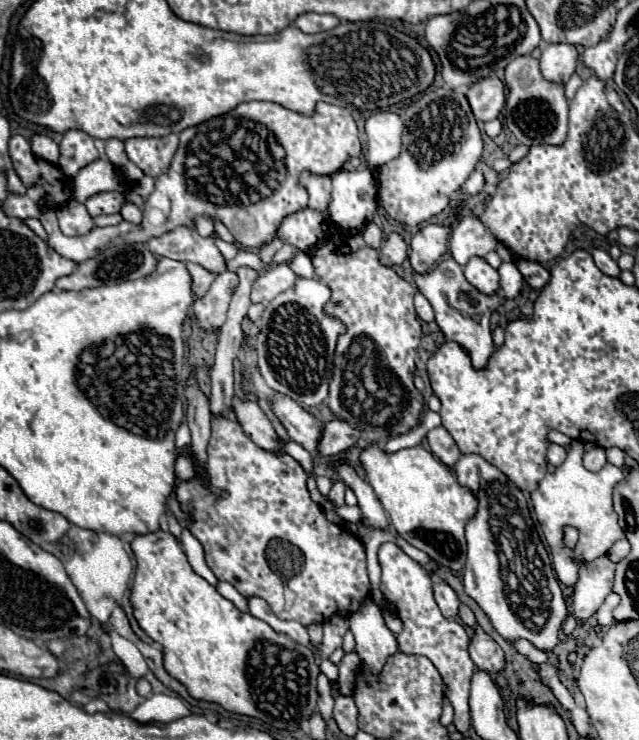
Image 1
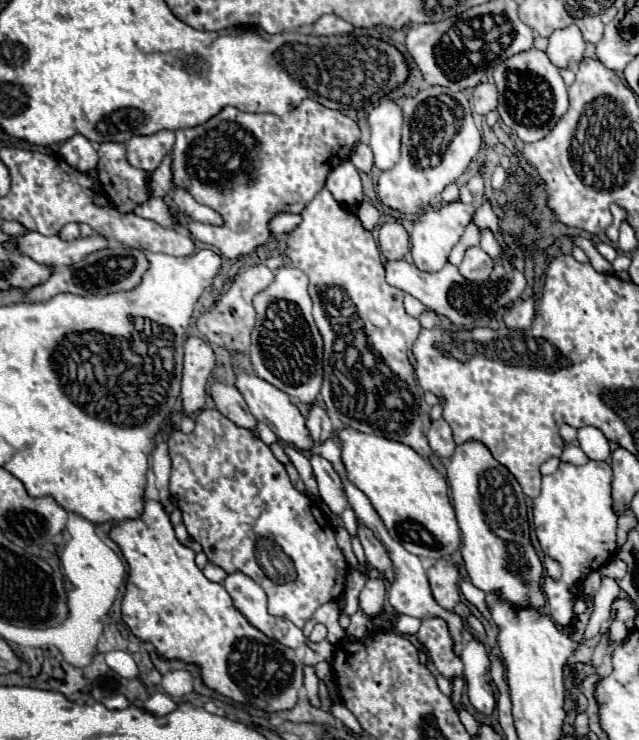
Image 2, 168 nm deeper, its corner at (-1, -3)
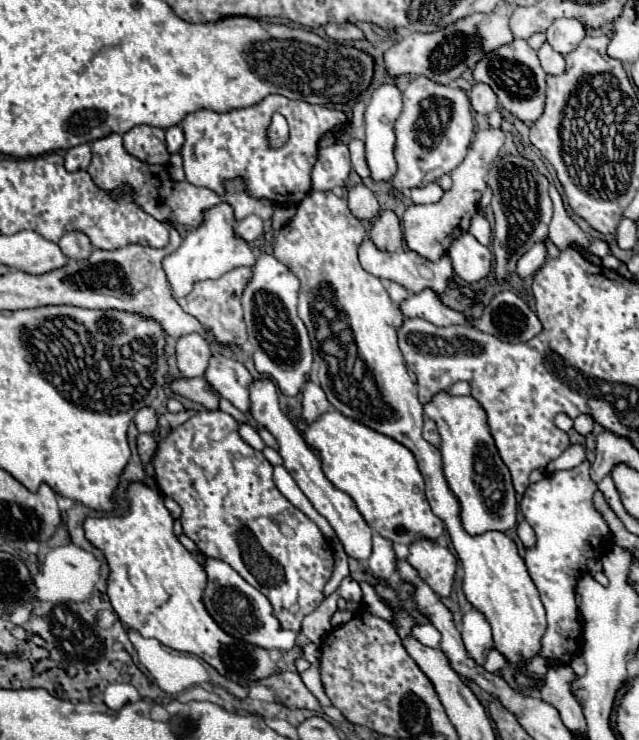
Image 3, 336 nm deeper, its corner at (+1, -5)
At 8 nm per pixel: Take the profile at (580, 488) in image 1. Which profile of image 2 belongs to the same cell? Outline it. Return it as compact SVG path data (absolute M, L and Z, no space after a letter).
M588 461L586 465L570 465L570 463L560 463L560 467L552 473L542 477L542 487L540 495L534 499L534 529L540 541L540 547L544 555L550 555L562 565L562 577L560 581L554 583L548 575L542 581L542 591L546 595L546 607L554 619L556 625L560 627L570 627L574 621L574 611L572 605L576 601L574 595L570 597L558 597L558 593L564 589L562 585L574 585L578 581L584 581L584 577L596 569L600 569L604 563L608 563L616 555L616 513L612 507L612 495L610 495L610 465L606 461Z

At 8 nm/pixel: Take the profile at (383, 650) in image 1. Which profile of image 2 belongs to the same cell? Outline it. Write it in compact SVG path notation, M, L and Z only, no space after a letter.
M372 577L360 591L360 607L368 617L376 617L382 611L386 597L386 583L382 577Z

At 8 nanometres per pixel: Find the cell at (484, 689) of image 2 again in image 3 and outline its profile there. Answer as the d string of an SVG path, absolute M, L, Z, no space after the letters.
M476 609L464 613L462 617L462 639L464 647L470 659L476 661L476 665L484 665L488 653L492 651L492 631L484 615Z

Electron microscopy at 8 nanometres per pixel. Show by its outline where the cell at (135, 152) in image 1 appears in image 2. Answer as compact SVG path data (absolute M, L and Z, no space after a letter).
M158 131L154 135L134 135L128 141L128 161L138 169L146 169L152 173L162 157L170 153L174 147L174 133L172 131Z

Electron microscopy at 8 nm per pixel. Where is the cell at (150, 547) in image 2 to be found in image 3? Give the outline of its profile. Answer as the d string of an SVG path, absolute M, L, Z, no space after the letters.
M142 483L130 485L126 495L130 501L126 515L88 517L84 521L86 537L104 551L110 565L108 597L124 629L134 629L142 637L154 637L170 649L194 653L242 687L280 673L280 665L270 657L268 649L232 639L208 615L202 601L208 575L204 575L198 561L176 539L172 531L174 519L164 507L164 495Z

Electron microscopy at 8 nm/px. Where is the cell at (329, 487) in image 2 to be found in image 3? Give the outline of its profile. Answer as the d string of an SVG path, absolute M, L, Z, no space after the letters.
M308 381L304 391L302 391L302 415L304 419L318 419L320 415L324 415L324 411L330 411L332 405L328 403L324 391L320 389L318 383L314 381Z

